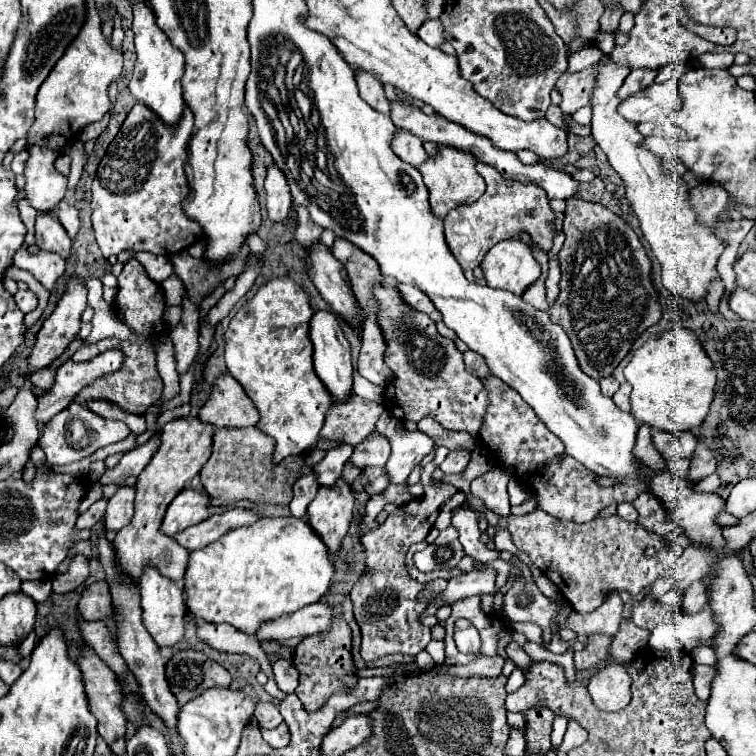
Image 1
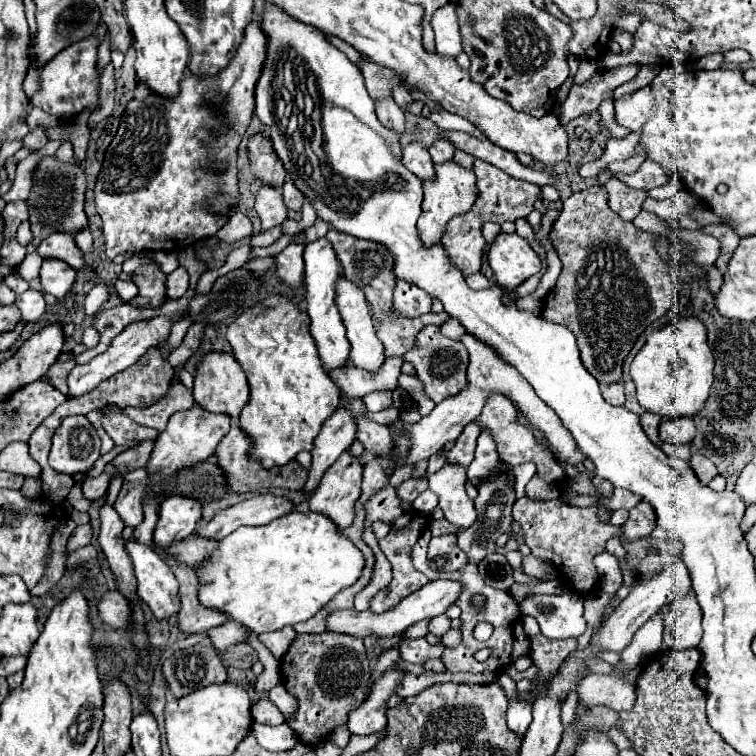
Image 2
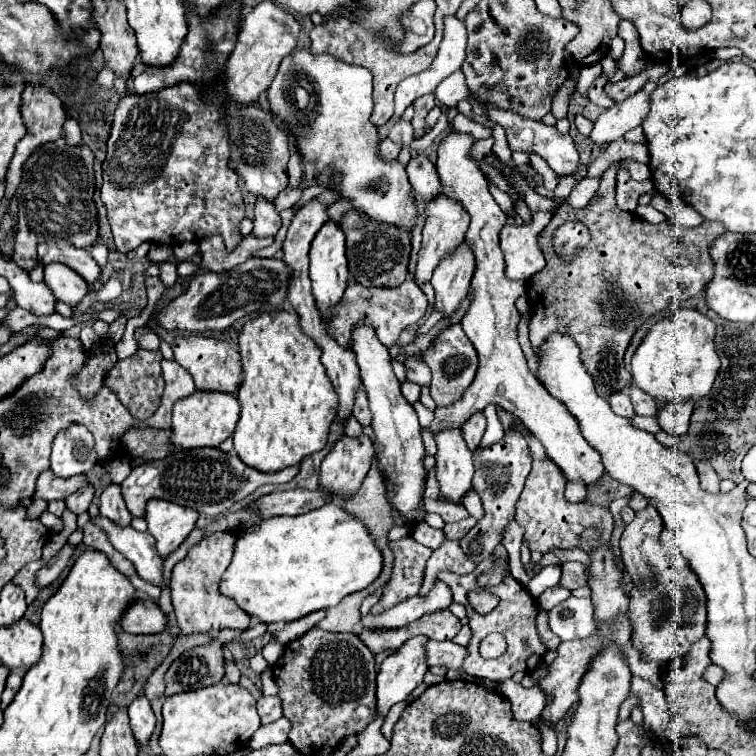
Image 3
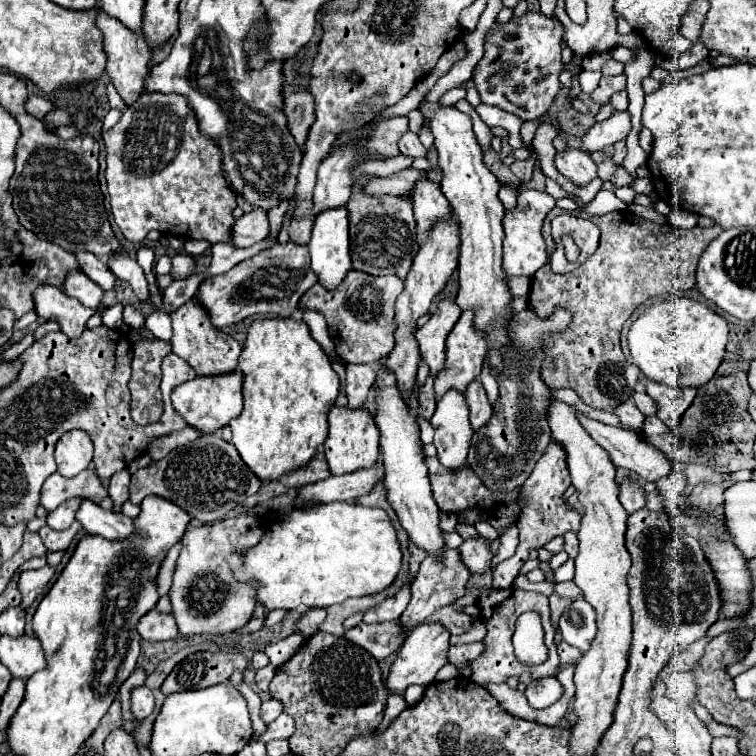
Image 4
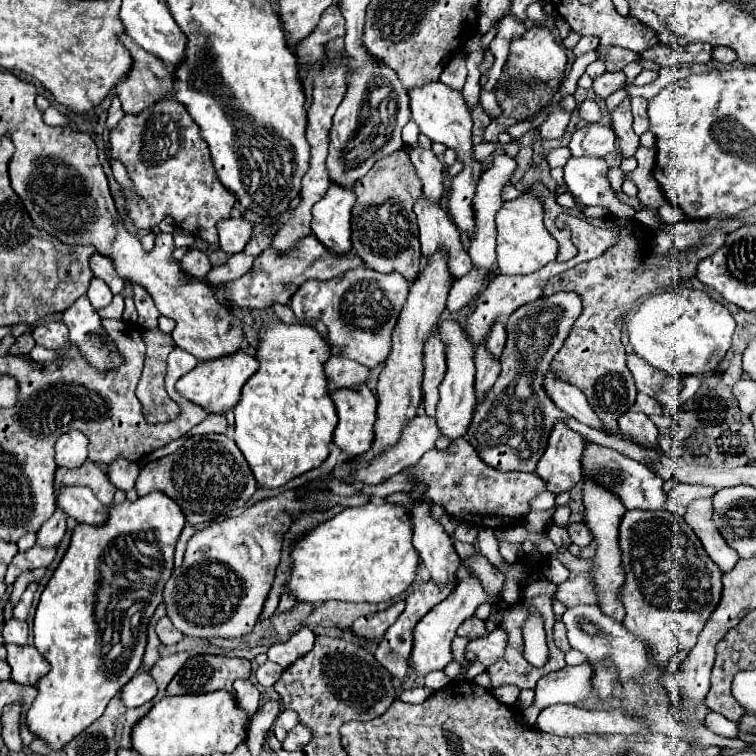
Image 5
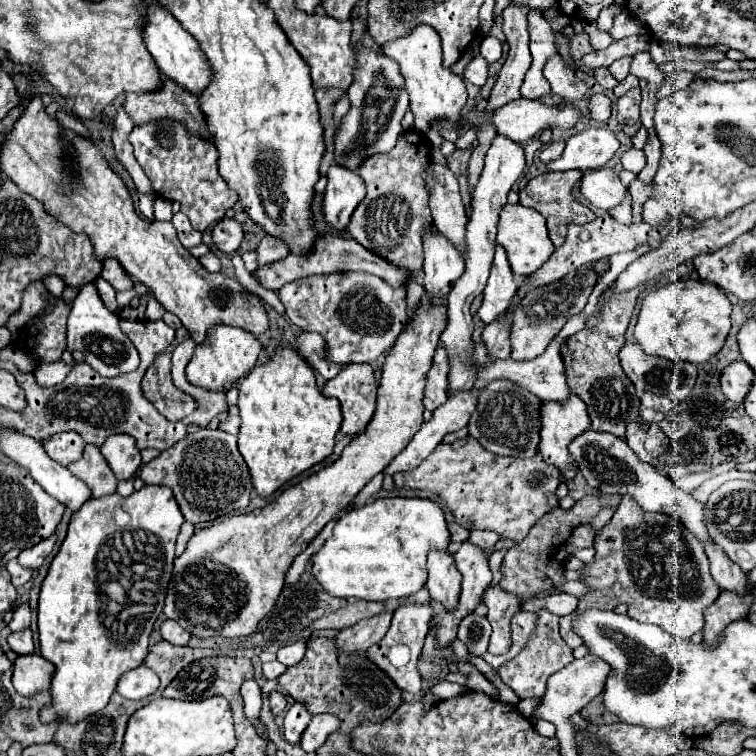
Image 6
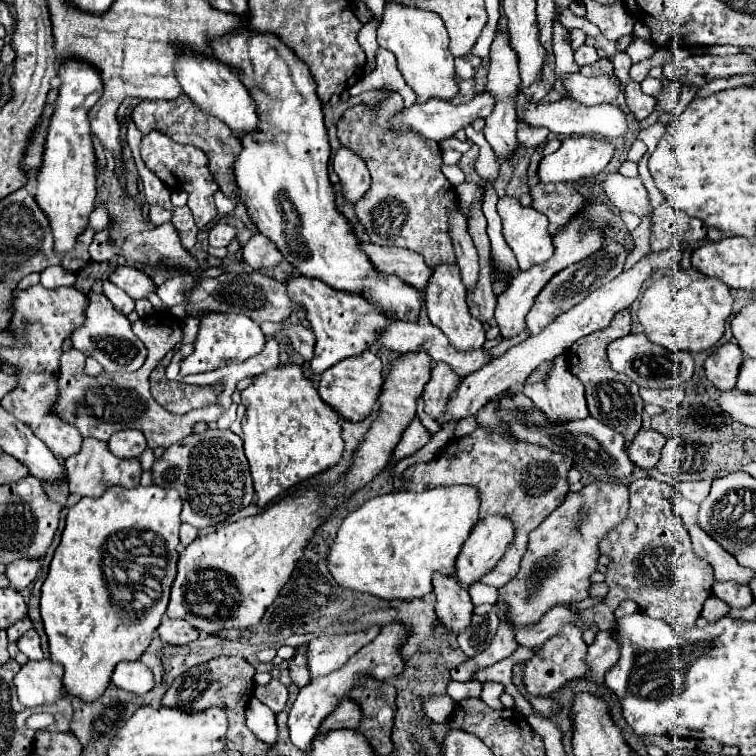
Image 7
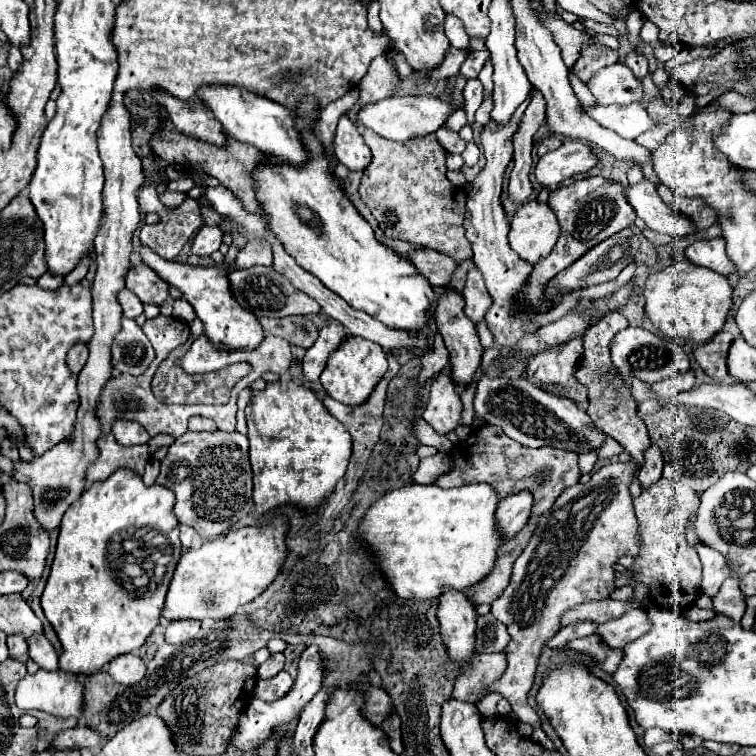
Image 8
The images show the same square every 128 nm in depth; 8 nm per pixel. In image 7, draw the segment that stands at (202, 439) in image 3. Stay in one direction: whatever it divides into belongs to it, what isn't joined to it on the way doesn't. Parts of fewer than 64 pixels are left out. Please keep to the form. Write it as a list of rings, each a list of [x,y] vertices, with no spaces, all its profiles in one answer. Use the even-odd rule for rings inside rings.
[[[204,316],[204,320],[200,320],[200,332],[198,338],[194,342],[194,352],[182,362],[180,366],[180,374],[202,374],[202,372],[212,372],[222,368],[224,364],[232,364],[232,362],[244,362],[256,354],[262,352],[264,348],[264,334],[260,330],[260,326],[244,316]]]

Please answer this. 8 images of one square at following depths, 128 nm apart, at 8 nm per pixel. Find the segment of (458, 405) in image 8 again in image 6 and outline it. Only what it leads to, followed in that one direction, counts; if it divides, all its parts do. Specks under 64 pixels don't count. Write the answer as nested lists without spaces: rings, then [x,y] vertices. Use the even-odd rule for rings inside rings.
[[[438,346],[432,366],[428,370],[428,376],[426,376],[426,388],[424,388],[426,410],[436,410],[448,400],[446,388],[448,388],[448,356],[446,356],[446,350]]]

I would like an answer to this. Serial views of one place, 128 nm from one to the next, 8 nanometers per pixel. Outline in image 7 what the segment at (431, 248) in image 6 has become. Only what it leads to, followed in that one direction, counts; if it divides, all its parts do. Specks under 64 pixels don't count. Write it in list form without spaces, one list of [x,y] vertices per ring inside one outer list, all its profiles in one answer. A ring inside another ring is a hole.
[[[438,264],[432,270],[432,276],[428,280],[428,286],[424,288],[424,308],[428,312],[428,318],[434,326],[438,326],[450,340],[450,344],[458,350],[472,350],[482,348],[486,340],[486,330],[482,322],[470,316],[466,306],[466,286],[460,276],[460,268],[456,264]]]

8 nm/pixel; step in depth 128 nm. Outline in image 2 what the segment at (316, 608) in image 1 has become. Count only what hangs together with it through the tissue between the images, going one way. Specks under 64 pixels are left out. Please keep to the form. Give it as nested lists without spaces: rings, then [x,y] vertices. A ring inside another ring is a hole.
[[[434,580],[424,584],[420,590],[416,590],[414,594],[410,594],[408,598],[404,598],[396,608],[384,612],[384,614],[374,614],[370,610],[366,612],[358,612],[358,610],[334,610],[332,614],[326,616],[326,630],[328,632],[340,632],[340,634],[350,634],[350,636],[374,636],[374,638],[392,638],[396,634],[402,634],[408,626],[412,626],[418,620],[424,618],[434,618],[438,614],[444,614],[448,610],[448,606],[452,606],[460,592],[462,592],[462,582],[454,582],[454,580]]]

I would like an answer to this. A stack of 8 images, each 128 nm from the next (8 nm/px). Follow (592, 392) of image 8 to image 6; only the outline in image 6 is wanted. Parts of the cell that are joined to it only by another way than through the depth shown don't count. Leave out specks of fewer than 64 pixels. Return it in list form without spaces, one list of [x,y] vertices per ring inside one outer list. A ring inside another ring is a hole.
[[[682,262],[676,268],[672,268],[670,272],[662,274],[662,276],[658,276],[654,280],[648,280],[648,282],[644,282],[644,284],[632,288],[632,290],[626,290],[626,292],[610,296],[602,304],[602,308],[600,308],[600,316],[602,316],[600,324],[596,324],[592,328],[586,328],[584,332],[580,332],[580,334],[576,334],[572,338],[566,338],[562,342],[562,346],[560,346],[560,358],[562,358],[564,368],[566,368],[568,386],[584,400],[584,404],[588,408],[588,416],[592,420],[590,428],[594,428],[598,432],[610,432],[614,436],[624,438],[626,424],[638,418],[640,400],[636,396],[634,384],[624,374],[624,370],[620,366],[620,360],[618,360],[618,352],[624,346],[624,332],[628,328],[634,304],[638,300],[638,294],[644,292],[646,288],[656,286],[656,284],[674,282],[678,278],[684,278],[692,270],[694,270],[692,262]]]

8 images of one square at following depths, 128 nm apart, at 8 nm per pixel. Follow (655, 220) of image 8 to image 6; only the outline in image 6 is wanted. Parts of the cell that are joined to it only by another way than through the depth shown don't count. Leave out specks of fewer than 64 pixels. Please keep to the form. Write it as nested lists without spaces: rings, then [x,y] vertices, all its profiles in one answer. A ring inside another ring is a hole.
[[[596,168],[596,170],[586,170],[578,182],[580,194],[596,208],[610,210],[618,206],[628,188],[622,186],[618,174],[612,168]]]

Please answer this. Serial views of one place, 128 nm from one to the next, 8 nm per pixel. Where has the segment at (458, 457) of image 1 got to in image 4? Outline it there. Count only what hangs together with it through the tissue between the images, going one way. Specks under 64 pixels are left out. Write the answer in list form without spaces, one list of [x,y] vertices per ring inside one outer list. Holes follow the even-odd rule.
[[[472,382],[466,390],[466,402],[470,408],[470,424],[474,430],[480,430],[492,418],[492,406],[488,404],[482,382]]]

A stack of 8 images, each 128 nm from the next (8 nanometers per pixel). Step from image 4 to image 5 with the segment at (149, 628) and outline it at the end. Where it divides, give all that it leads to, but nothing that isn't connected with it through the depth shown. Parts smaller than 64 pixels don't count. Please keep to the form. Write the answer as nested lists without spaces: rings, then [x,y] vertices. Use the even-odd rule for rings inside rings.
[[[168,616],[160,618],[154,630],[156,630],[156,634],[158,634],[158,638],[160,638],[162,644],[176,644],[176,642],[180,642],[180,640],[184,638],[184,634],[178,632],[178,630],[172,626],[172,622],[168,620]]]

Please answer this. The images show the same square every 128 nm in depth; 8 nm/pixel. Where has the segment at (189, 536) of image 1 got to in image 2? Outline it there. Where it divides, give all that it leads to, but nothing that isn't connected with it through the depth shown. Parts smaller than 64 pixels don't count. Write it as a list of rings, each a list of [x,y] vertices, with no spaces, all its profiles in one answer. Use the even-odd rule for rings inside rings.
[[[258,494],[250,500],[220,510],[208,524],[200,526],[194,534],[208,540],[222,540],[240,526],[262,526],[288,514],[290,510],[292,504],[286,498],[278,498],[272,494]]]

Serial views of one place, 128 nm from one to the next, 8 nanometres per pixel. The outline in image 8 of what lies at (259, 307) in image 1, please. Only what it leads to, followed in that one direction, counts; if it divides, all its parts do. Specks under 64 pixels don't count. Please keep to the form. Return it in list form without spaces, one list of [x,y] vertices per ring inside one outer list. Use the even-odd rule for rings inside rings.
[[[270,382],[264,390],[252,392],[246,408],[250,462],[254,472],[254,504],[262,516],[280,504],[300,504],[314,512],[344,476],[352,438],[348,430],[326,410],[326,406],[306,386],[288,382]]]

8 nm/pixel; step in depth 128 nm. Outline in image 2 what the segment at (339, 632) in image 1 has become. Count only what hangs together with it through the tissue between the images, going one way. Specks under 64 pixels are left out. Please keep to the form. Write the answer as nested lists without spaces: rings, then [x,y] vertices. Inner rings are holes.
[[[336,632],[300,634],[280,660],[280,668],[284,688],[298,700],[296,716],[288,726],[292,726],[298,740],[312,750],[318,748],[338,724],[346,724],[348,712],[364,702],[370,668],[366,648],[356,636]]]

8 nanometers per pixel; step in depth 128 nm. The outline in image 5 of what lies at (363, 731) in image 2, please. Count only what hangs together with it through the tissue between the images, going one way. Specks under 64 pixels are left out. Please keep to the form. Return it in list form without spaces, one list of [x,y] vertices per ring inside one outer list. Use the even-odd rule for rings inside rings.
[[[466,568],[460,570],[460,584],[454,588],[452,596],[442,600],[438,606],[434,606],[416,626],[414,626],[414,642],[412,642],[412,654],[410,654],[410,666],[418,676],[426,676],[432,670],[444,670],[452,662],[452,650],[450,644],[456,636],[456,628],[474,614],[474,610],[480,604],[494,604],[497,598],[489,596],[483,590],[480,582],[474,576],[466,576]]]

